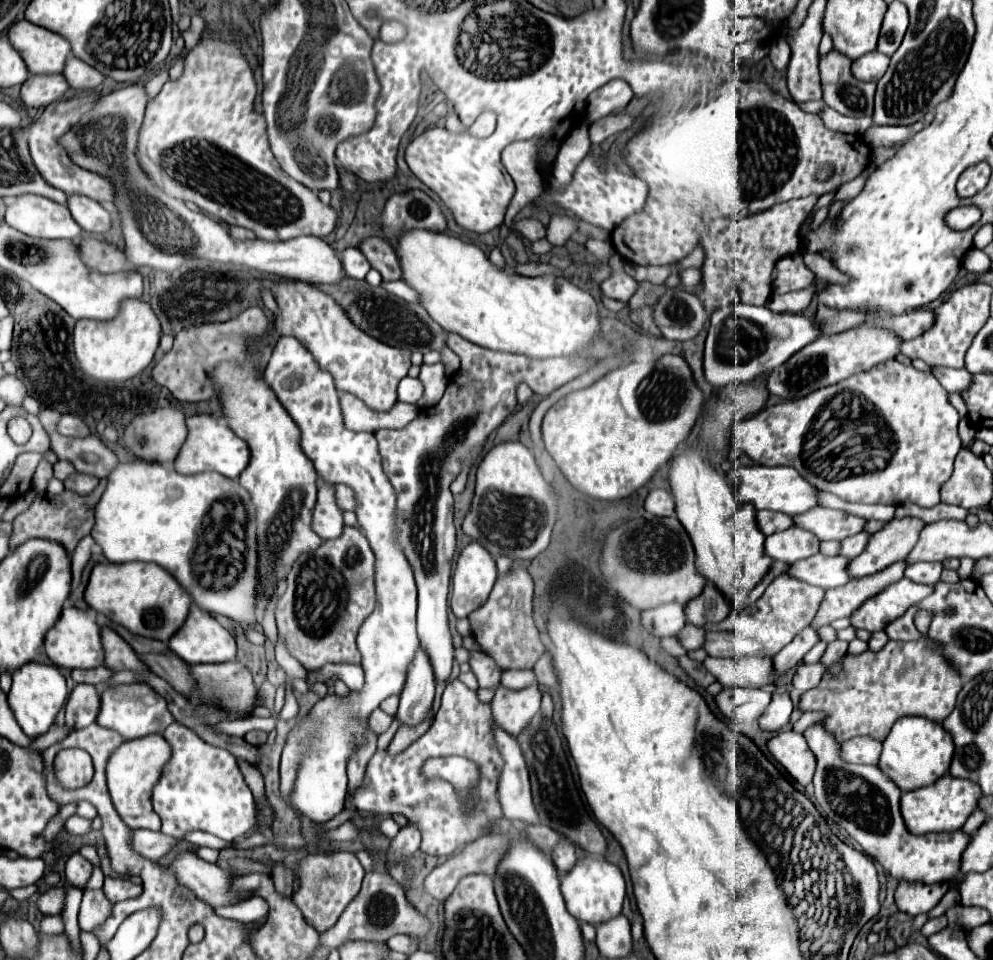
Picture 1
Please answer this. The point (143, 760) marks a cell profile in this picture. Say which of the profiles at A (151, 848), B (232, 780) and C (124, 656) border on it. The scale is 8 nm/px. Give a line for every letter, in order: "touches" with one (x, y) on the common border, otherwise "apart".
A: touches (146, 829)
B: touches (159, 779)
C: apart

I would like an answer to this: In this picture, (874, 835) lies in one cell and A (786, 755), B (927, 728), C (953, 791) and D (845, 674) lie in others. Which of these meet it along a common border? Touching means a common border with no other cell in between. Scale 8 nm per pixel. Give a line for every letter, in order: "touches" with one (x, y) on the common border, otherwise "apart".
A: touches (812, 753)
B: touches (889, 778)
C: touches (923, 833)
D: touches (829, 733)

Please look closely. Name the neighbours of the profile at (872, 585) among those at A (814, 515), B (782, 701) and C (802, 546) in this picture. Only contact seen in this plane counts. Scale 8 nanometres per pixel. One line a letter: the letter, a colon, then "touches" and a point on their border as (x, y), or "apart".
A: apart
B: apart
C: apart

